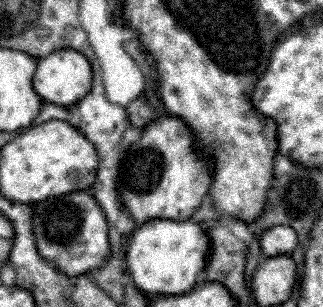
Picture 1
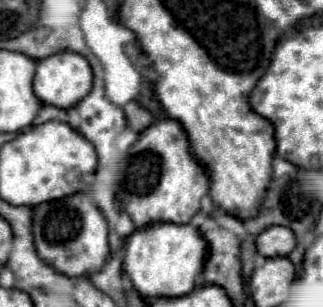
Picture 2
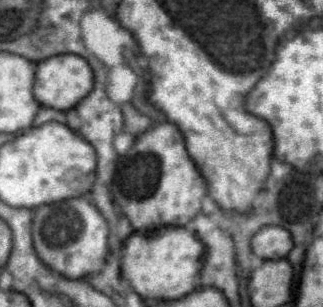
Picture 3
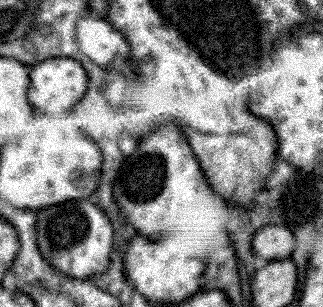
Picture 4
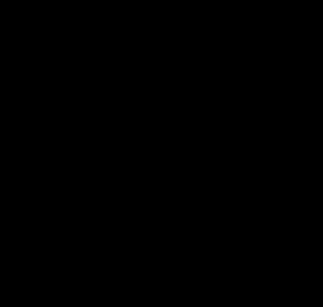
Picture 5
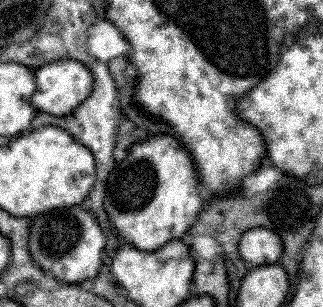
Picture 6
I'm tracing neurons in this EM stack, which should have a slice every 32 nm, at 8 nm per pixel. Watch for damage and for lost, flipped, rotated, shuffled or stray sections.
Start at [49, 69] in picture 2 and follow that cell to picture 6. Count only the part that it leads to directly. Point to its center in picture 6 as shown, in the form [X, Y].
[63, 85]

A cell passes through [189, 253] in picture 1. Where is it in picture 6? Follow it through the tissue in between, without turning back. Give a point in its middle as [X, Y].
[159, 282]

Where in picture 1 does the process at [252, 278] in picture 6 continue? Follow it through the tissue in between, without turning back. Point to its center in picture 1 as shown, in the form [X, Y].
[273, 285]

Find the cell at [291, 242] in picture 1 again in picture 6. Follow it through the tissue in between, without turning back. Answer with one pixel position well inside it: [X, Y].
[258, 247]

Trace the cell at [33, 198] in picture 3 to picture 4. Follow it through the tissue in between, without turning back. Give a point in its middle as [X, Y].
[54, 165]

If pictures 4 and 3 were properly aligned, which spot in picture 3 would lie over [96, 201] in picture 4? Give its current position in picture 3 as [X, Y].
[90, 202]

